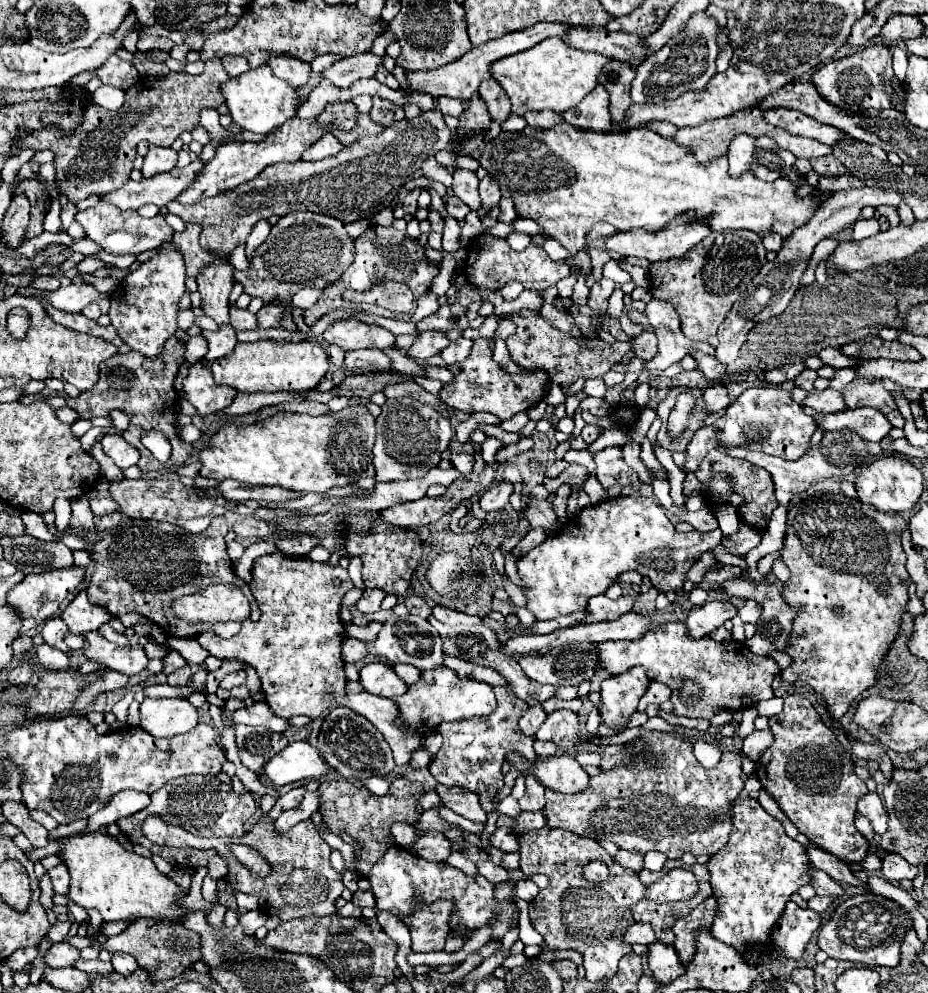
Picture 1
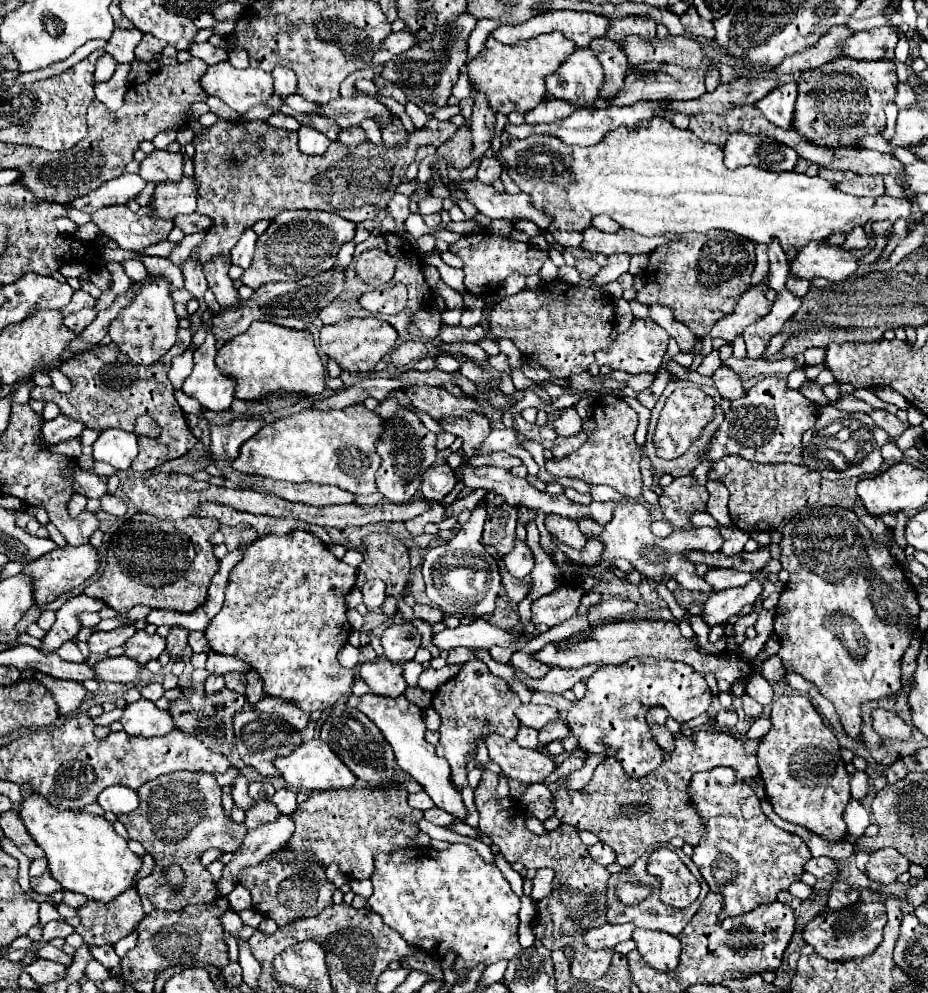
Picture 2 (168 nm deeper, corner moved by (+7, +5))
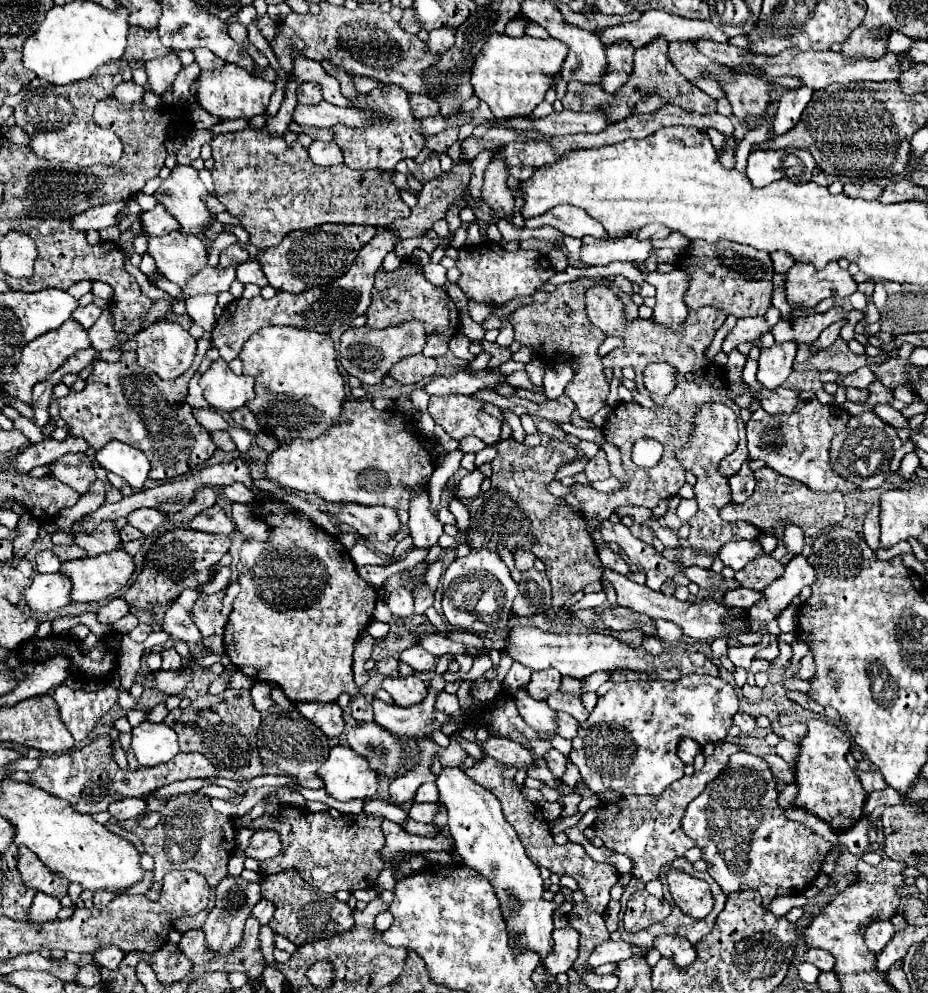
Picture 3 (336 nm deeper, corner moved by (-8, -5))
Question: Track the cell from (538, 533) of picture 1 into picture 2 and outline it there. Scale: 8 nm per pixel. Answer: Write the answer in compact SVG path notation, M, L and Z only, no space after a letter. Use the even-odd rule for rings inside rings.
M516 540L516 546L510 554L502 556L502 562L506 566L506 570L514 576L514 578L524 578L526 574L532 572L534 568L534 556L532 556L532 550L528 548L526 542L520 542Z

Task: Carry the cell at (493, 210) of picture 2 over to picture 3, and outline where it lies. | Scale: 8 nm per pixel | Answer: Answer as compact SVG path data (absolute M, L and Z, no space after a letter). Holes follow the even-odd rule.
M555 206L549 212L533 218L525 218L525 228L541 228L541 226L553 226L561 230L565 236L583 238L583 236L599 236L605 238L605 228L591 218L587 212L575 206Z

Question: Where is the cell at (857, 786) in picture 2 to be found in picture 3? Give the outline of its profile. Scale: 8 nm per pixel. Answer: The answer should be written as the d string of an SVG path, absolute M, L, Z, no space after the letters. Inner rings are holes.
M879 770L863 772L863 774L859 776L859 780L861 780L861 784L863 784L865 792L875 792L875 790L881 790L881 788L885 788L885 786L887 786L887 782L883 780L883 776L881 776L881 772L879 772Z

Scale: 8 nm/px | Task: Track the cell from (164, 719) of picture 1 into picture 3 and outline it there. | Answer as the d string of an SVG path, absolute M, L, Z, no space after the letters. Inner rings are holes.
M141 722L133 728L131 746L141 766L155 766L179 754L177 734L173 728L167 728L167 724Z

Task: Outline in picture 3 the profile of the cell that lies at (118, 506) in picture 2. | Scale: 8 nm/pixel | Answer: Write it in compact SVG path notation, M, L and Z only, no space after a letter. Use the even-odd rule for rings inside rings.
M139 508L127 516L127 522L131 526L135 526L137 530L141 530L143 536L149 536L155 530L163 530L163 528L171 530L173 528L171 524L167 524L165 514L155 508Z

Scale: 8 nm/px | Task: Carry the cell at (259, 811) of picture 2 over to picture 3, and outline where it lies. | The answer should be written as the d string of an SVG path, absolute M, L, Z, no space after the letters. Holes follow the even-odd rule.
M259 830L251 836L251 844L245 850L245 856L251 856L255 860L267 860L275 858L275 854L281 850L281 840L279 832L275 830Z

